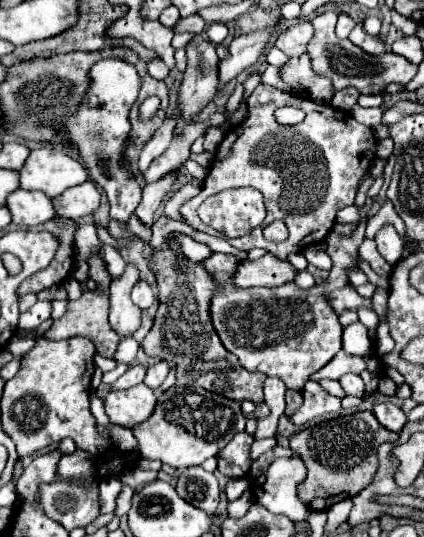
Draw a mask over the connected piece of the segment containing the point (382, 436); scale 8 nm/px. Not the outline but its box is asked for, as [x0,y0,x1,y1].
[290,412,398,510]

